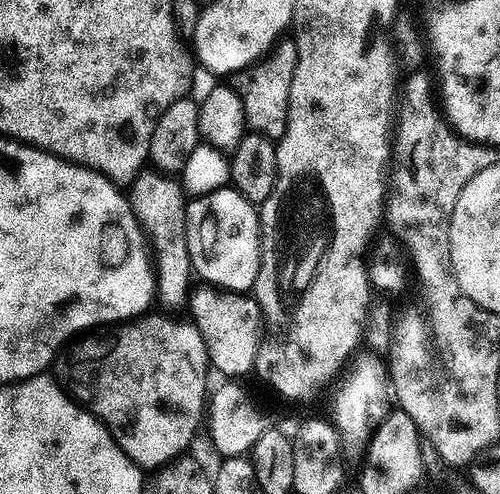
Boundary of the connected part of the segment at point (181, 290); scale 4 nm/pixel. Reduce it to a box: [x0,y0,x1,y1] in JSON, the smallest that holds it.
[126,169,194,307]

